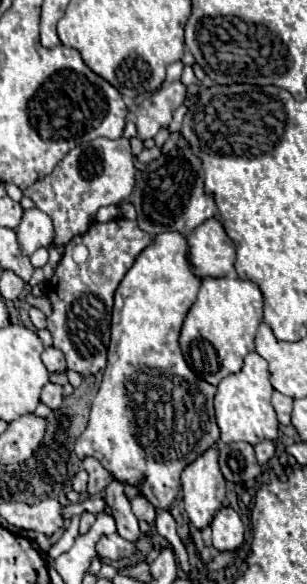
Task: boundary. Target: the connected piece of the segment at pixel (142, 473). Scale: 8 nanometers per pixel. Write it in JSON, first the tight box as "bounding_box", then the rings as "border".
{"bounding_box":[75,234,219,510],"border":[[[159,234],[153,244],[139,254],[115,292],[107,366],[103,370],[99,392],[91,404],[89,424],[75,442],[75,454],[79,460],[95,458],[121,484],[141,484],[141,496],[145,496],[157,510],[171,508],[181,490],[181,472],[219,440],[219,426],[213,410],[217,388],[195,376],[179,346],[179,332],[197,298],[199,286],[201,280],[191,272],[187,240],[181,234]]]}

